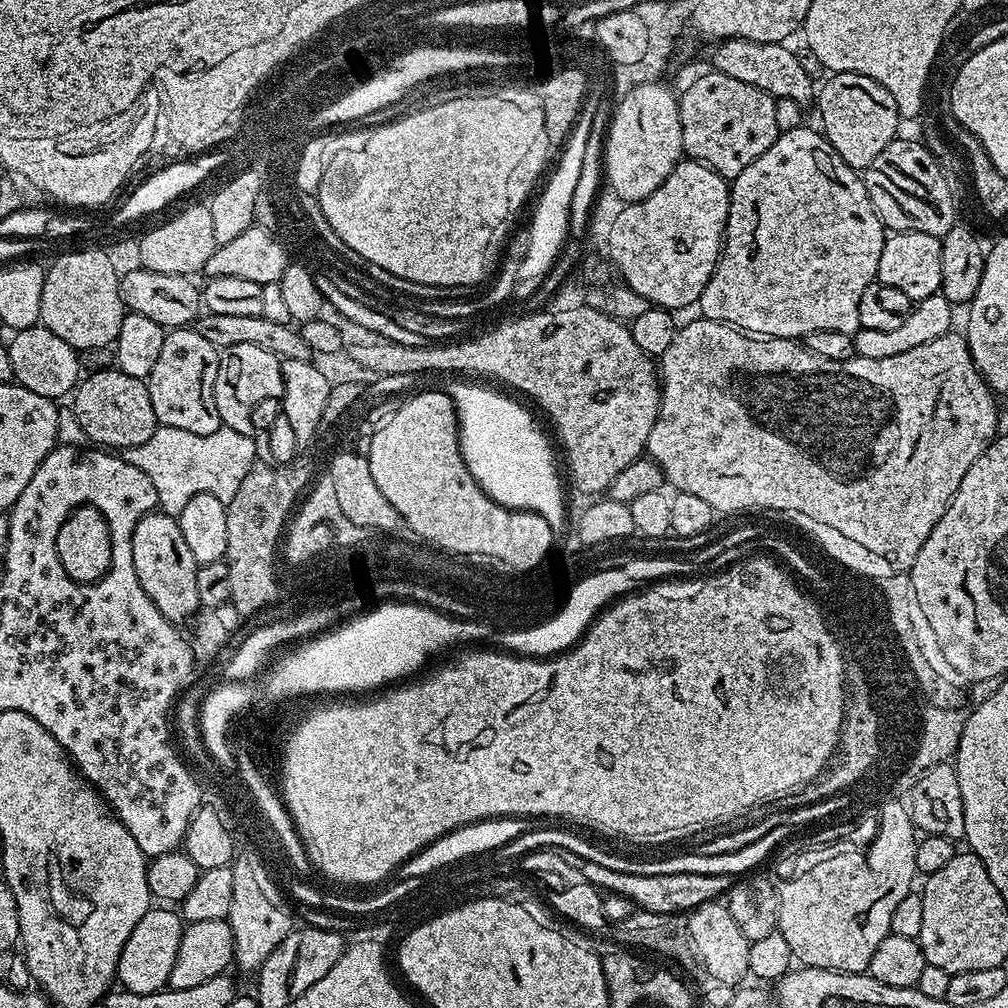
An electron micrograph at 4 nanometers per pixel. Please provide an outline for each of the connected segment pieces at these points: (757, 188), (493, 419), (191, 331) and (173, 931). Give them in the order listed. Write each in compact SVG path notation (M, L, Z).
M774 146L774 150L766 150L766 154L762 154L758 158L754 158L754 162L750 162L750 166L746 166L746 170L742 170L742 174L738 174L730 181L730 191L728 193L728 221L724 227L724 243L720 250L720 261L716 264L716 269L712 272L710 282L706 282L706 286L702 290L698 301L699 315L705 320L718 320L722 324L731 324L734 328L739 328L749 334L755 334L761 338L775 338L777 340L796 340L809 336L814 330L838 330L842 334L852 336L860 328L860 319L858 318L858 302L862 302L862 290L866 290L866 286L870 286L876 280L876 271L878 270L878 258L882 258L882 246L886 239L886 224L880 221L877 205L868 194L868 188L864 184L863 179L858 175L857 169L852 168L843 160L836 152L780 152L780 148Z
M483 383L447 385L446 391L456 408L458 431L460 433L460 452L464 456L470 474L478 486L490 499L503 508L515 508L522 512L536 512L546 520L554 530L560 530L564 524L564 496L560 493L560 476L556 473L556 464L552 461L552 448L546 437L540 433L532 416L520 404L511 400L511 395L492 388L483 388Z
M195 327L173 328L165 335L158 362L146 381L157 425L190 430L190 434L214 434L222 426L216 382L220 354L221 349L206 342Z
M149 907L146 915L138 922L138 926L134 926L134 930L122 950L120 961L116 967L116 975L119 983L124 983L121 985L129 992L134 994L159 992L167 985L170 972L174 970L180 939L186 924L179 911L172 909L171 912L168 908L171 907Z

